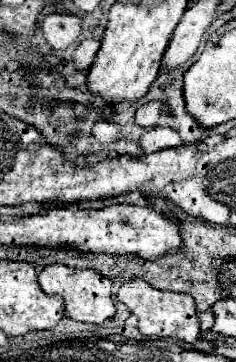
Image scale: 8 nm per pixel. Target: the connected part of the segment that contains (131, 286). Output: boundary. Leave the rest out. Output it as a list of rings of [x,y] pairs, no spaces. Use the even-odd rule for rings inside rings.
[[[132,279],[132,281],[126,281],[118,289],[116,297],[138,317],[138,329],[146,337],[158,337],[158,339],[172,337],[172,339],[182,339],[186,343],[194,343],[200,335],[196,305],[194,305],[194,299],[186,293],[162,291],[162,289],[156,289],[142,279]]]

